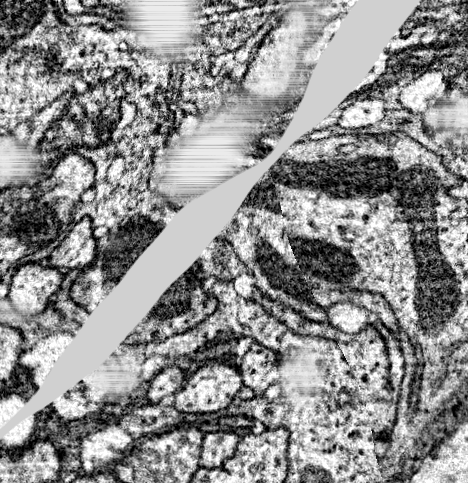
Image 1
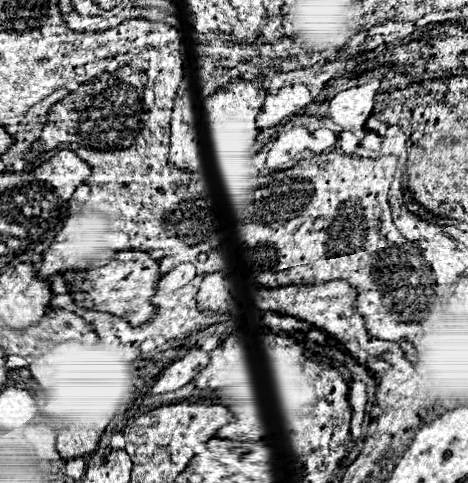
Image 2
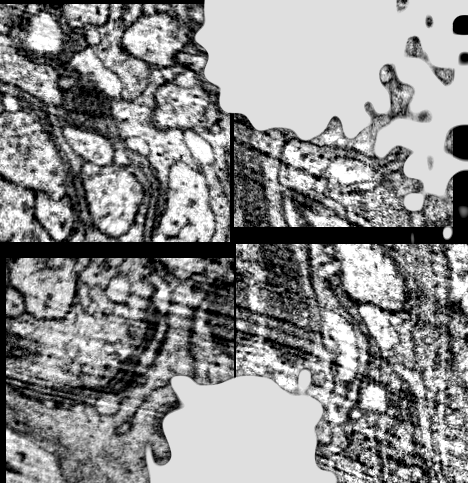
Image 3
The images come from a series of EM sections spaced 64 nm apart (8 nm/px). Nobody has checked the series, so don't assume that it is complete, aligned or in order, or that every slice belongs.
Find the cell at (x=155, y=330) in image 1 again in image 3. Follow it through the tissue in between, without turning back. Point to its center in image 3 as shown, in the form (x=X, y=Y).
(x=184, y=105)

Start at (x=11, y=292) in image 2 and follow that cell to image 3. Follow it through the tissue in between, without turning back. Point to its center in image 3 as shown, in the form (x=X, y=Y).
(x=154, y=40)

